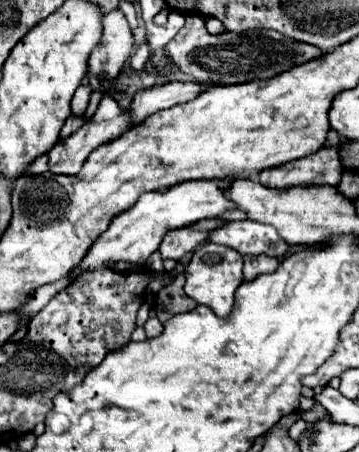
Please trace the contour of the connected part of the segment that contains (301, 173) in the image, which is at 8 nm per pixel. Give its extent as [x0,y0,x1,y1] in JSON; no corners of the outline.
[259,148,343,188]

